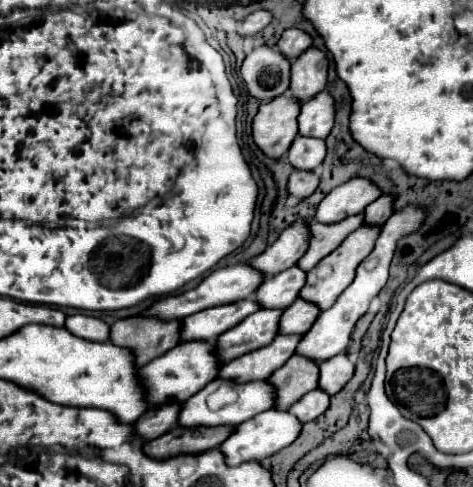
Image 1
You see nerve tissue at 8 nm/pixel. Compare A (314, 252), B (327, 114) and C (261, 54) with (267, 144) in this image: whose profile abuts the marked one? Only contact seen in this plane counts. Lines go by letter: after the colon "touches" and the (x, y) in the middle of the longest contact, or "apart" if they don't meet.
A: apart
B: touches (297, 118)
C: touches (274, 97)

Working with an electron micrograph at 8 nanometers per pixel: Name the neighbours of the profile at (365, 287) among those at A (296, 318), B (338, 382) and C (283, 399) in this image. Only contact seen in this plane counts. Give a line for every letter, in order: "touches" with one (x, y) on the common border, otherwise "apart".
A: touches (313, 324)
B: touches (332, 357)
C: touches (306, 357)

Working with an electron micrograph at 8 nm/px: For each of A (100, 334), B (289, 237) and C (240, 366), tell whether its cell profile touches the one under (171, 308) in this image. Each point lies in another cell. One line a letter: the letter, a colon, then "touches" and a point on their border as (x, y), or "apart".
A: apart
B: touches (255, 268)
C: apart

